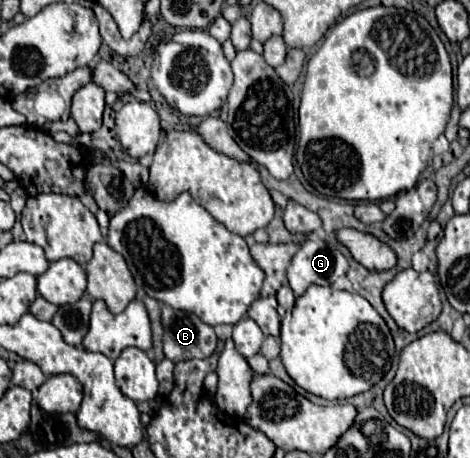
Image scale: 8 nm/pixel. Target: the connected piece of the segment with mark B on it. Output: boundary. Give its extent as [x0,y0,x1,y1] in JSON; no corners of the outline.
[163,306,217,362]

